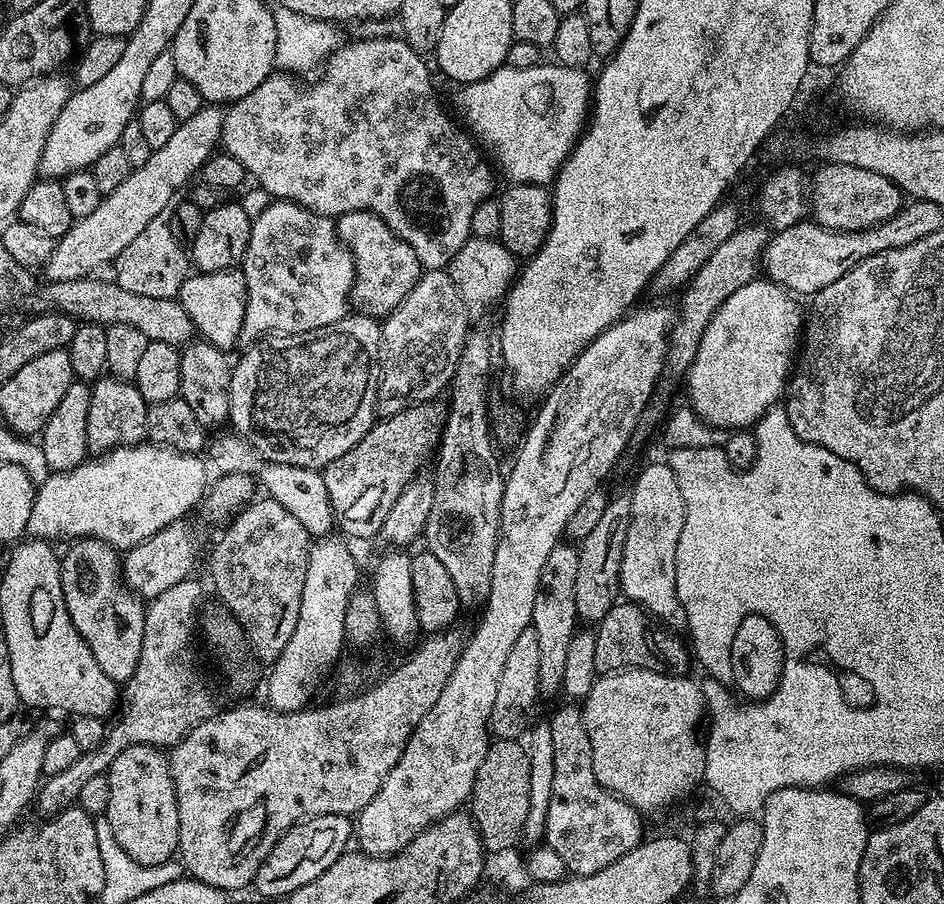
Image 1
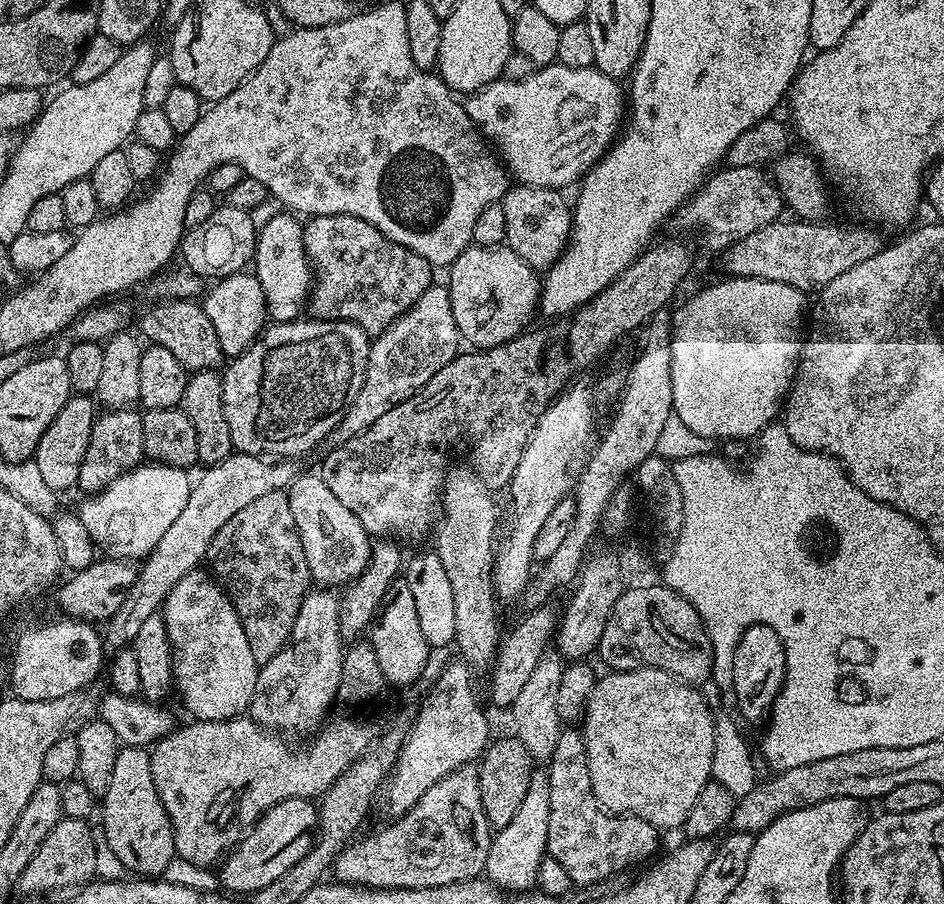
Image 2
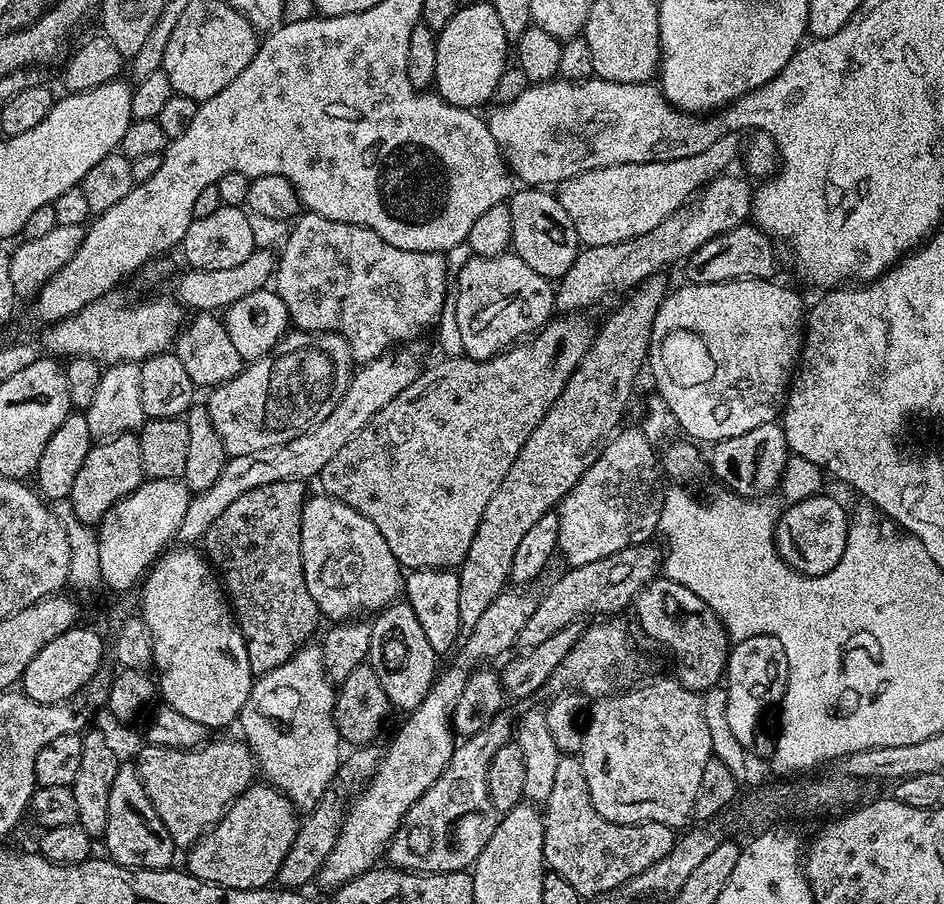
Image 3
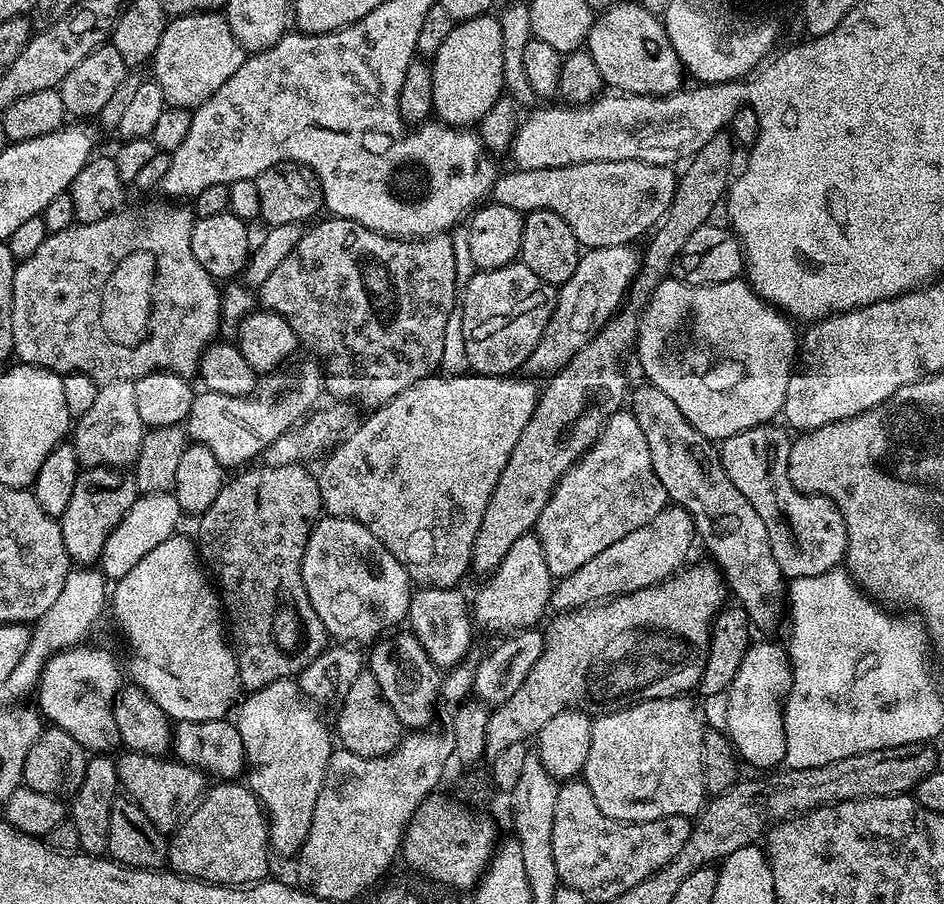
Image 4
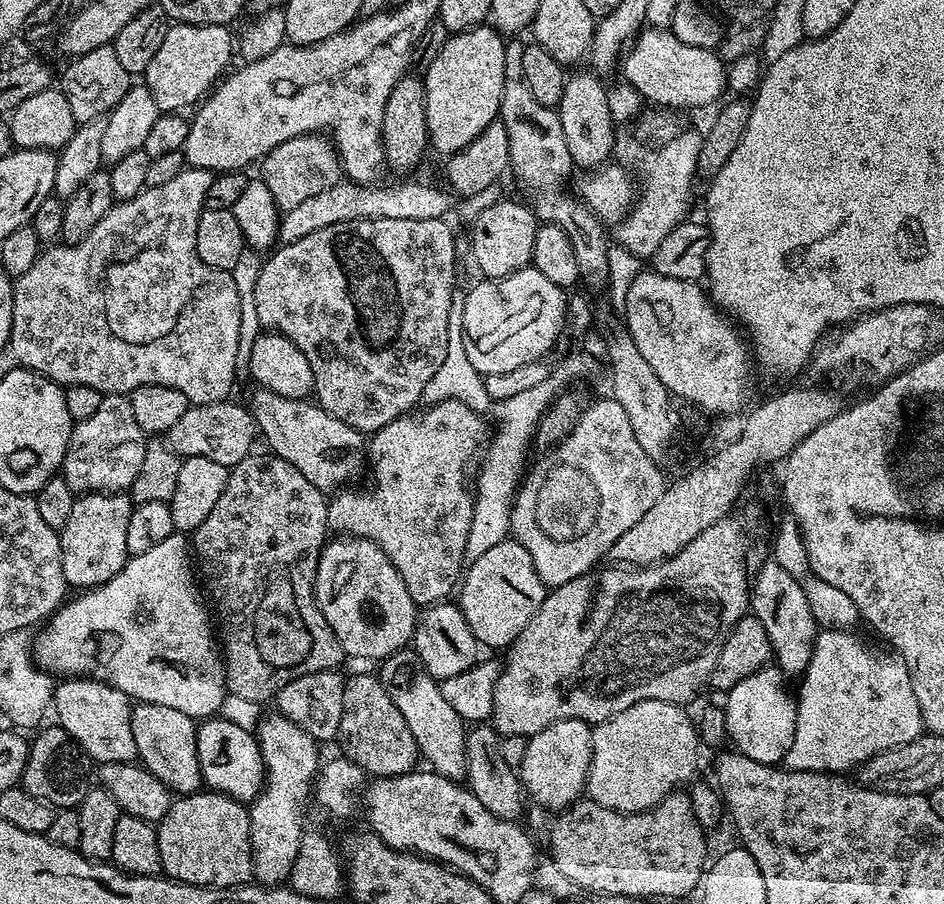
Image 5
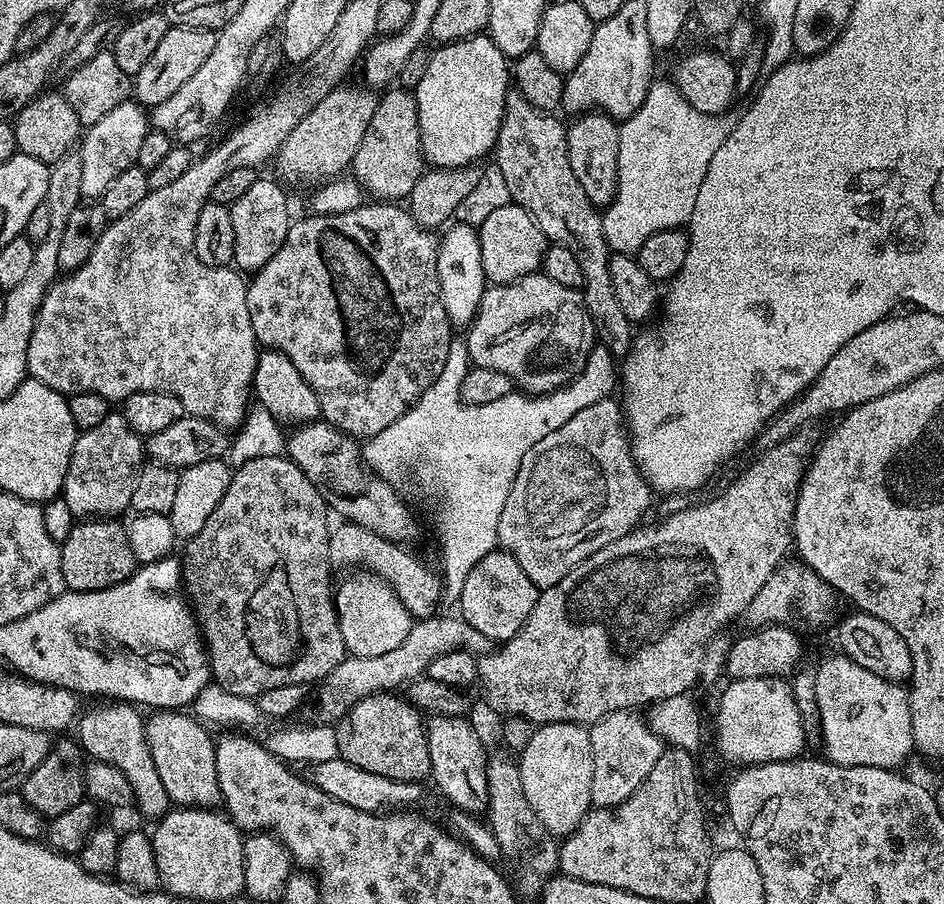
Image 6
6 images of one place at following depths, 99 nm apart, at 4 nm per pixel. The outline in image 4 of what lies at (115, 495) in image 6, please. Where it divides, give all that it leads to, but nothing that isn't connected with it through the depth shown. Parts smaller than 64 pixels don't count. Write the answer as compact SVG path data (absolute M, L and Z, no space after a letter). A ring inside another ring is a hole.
M115 380L100 384L94 407L75 421L70 443L84 468L127 469L136 463L145 431L134 399L133 381Z

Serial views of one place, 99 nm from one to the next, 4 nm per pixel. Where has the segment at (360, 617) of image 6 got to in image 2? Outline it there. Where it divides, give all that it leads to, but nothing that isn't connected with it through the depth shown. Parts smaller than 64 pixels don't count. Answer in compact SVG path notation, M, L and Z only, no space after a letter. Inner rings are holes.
M319 474L297 475L288 485L290 511L294 513L294 526L298 526L298 538L302 538L302 550L306 550L306 566L309 577L320 586L347 586L365 570L372 557L373 537L354 518L350 506L342 506L340 499L326 486Z

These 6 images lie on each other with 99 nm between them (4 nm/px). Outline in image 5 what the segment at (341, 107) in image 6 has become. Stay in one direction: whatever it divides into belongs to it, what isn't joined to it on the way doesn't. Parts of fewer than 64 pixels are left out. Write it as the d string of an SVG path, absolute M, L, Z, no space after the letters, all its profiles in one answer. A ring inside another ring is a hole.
M319 133L282 142L281 146L276 146L264 156L259 168L259 179L269 187L270 194L274 195L275 204L282 212L295 208L323 190L328 190L342 178L342 169L335 147L325 135Z

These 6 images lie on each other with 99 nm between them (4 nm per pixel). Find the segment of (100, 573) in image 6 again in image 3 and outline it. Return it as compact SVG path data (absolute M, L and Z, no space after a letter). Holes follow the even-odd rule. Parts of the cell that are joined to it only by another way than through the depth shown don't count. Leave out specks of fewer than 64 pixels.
M123 432L112 436L109 440L93 443L86 454L86 462L74 477L74 490L70 497L74 506L74 514L84 524L99 525L109 510L122 498L126 498L138 486L144 483L146 477L142 470L142 450L140 437L134 432Z

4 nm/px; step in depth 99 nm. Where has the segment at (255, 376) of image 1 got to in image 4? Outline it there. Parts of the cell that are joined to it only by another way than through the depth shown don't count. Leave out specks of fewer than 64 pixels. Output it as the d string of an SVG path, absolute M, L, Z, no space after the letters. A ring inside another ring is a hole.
M312 358L300 359L293 359L275 372L261 375L255 393L250 396L197 391L186 421L189 441L209 447L226 470L239 469L252 462L247 460L255 456L257 459L279 436L286 434L286 430L296 427L309 415L321 403L320 395L325 395L321 365Z

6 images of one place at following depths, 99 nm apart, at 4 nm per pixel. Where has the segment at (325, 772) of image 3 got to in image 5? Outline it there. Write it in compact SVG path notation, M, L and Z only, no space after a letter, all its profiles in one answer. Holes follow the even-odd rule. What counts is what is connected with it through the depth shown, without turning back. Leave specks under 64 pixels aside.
M271 714L260 724L258 739L264 759L264 789L248 808L250 818L250 846L252 847L252 875L260 886L284 886L288 884L290 870L294 870L294 858L298 858L298 846L306 831L304 803L310 800L314 777L322 757L316 753L317 741L302 726L294 726L290 718Z

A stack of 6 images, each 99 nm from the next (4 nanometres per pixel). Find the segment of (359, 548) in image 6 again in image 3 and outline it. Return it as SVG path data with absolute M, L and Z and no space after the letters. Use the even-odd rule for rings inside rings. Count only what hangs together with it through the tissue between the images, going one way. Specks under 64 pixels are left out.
M557 315L549 320L539 332L527 337L523 342L517 342L512 347L505 348L504 351L499 352L497 356L490 357L489 360L471 360L468 356L462 355L441 359L441 364L436 364L433 368L425 367L417 380L410 382L410 386L406 386L406 390L402 390L402 394L398 394L390 403L382 406L382 410L378 410L378 414L374 414L370 418L370 422L366 422L366 426L362 426L362 430L358 430L358 434L354 434L354 438L350 438L350 442L346 442L346 446L342 446L342 450L338 450L338 454L334 454L334 458L330 458L330 462L326 462L326 466L320 471L318 477L318 483L324 487L321 489L327 495L333 496L334 499L346 502L346 506L358 510L358 514L370 518L370 522L374 522L374 526L378 526L378 534L382 534L382 538L386 538L386 546L390 546L390 554L394 554L401 569L459 569L468 555L471 542L474 541L475 531L482 522L483 511L486 510L487 503L502 485L503 478L506 477L507 471L515 462L522 446L526 445L527 438L542 422L543 416L554 405L555 399L562 394L567 380L578 370L579 363L590 350L598 328L595 323L592 325L592 320L588 316L591 315Z

